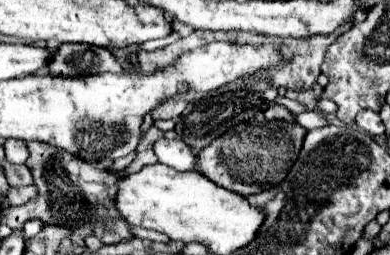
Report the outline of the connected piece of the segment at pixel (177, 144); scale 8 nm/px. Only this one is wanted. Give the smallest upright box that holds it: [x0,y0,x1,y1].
[155,138,197,172]

